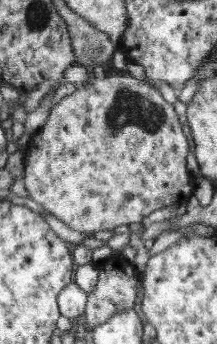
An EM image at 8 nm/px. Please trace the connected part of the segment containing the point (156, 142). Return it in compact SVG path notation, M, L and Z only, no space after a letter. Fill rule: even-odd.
M125 72L117 76L105 76L105 78L91 78L85 84L77 87L77 89L68 97L59 101L52 107L50 115L43 127L31 138L28 144L29 152L26 156L26 167L24 178L29 197L35 202L43 206L43 208L53 214L60 222L63 222L68 228L82 233L94 233L94 231L104 231L104 229L114 229L120 225L128 225L132 223L134 226L141 226L144 217L148 217L150 213L170 205L185 204L186 199L193 195L192 189L194 185L190 183L190 175L186 171L186 155L188 155L188 143L184 137L184 129L182 122L174 105L168 103L162 93L155 89L147 80L136 75L128 76Z

